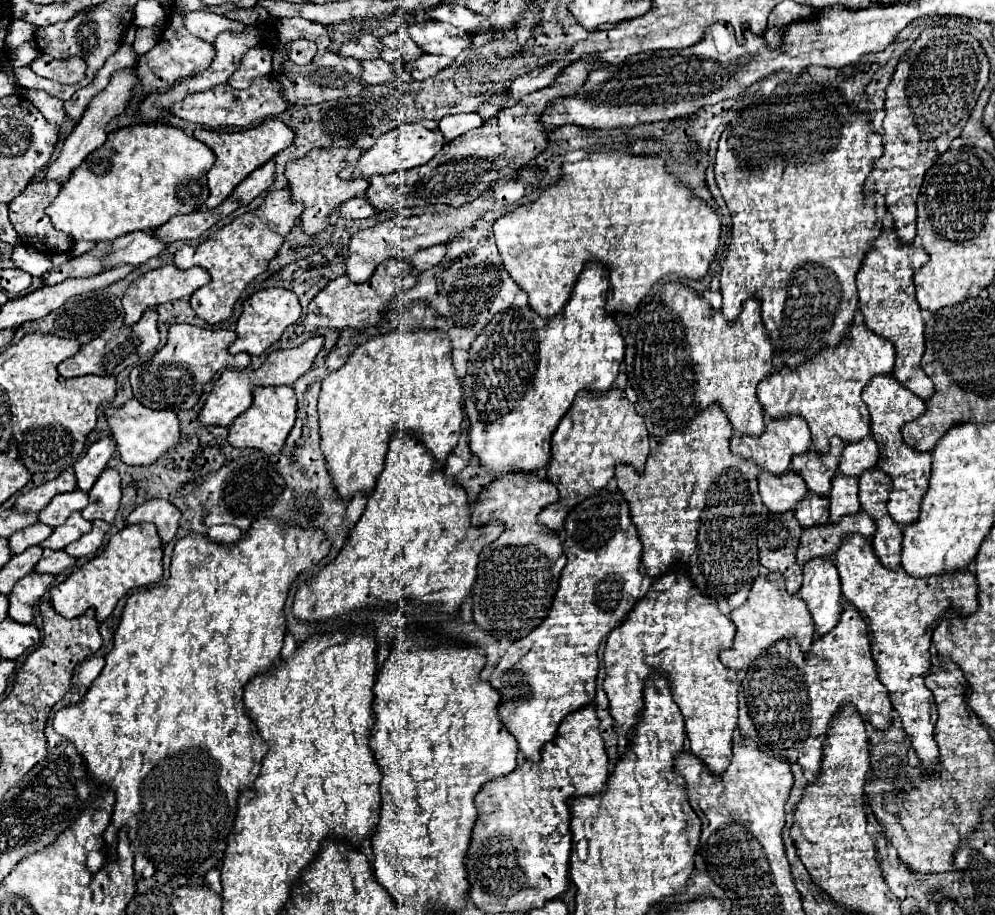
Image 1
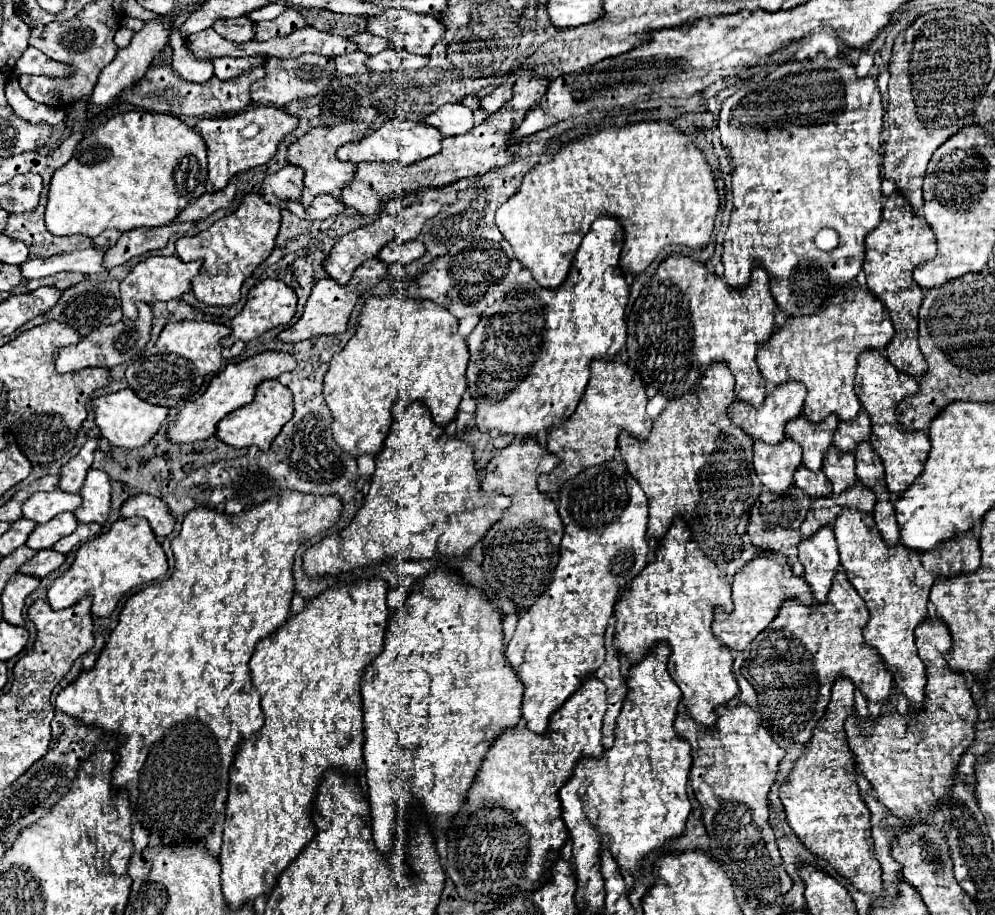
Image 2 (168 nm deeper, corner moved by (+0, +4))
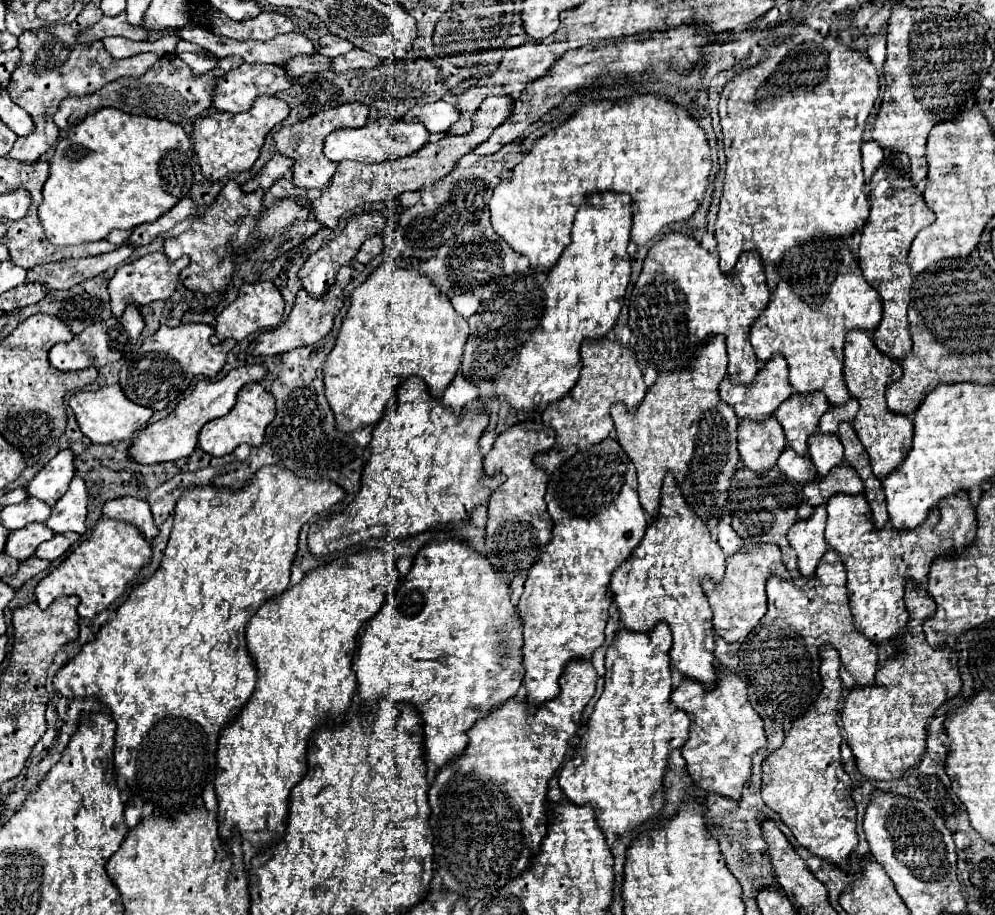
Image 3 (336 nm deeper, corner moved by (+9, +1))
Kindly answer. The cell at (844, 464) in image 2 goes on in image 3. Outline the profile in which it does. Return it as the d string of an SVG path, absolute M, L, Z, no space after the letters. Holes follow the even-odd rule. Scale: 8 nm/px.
M816 431L808 437L808 453L818 469L818 475L826 475L836 463L844 459L840 439L836 435L824 435L822 431Z

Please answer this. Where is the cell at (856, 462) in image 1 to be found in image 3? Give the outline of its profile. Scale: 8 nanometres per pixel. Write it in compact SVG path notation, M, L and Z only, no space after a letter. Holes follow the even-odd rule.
M850 397L846 405L842 407L830 407L822 419L820 419L820 431L824 433L836 433L838 425L844 421L854 421L854 415L858 411L858 399Z

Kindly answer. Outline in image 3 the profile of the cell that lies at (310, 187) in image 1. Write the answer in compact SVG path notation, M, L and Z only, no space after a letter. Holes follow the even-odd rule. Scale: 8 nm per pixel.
M342 103L342 105L336 105L328 111L320 111L316 115L310 115L308 119L300 121L300 123L286 125L280 131L276 131L276 135L274 135L276 149L282 155L294 159L294 167L292 167L294 183L304 189L324 189L330 183L330 179L338 167L336 163L328 161L322 153L326 135L340 129L340 127L360 127L366 121L368 121L368 107L364 103Z

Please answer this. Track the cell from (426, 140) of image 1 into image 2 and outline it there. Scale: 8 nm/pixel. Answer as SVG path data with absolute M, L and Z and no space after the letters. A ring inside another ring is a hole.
M389 120L385 122L379 130L371 132L359 142L345 144L337 150L337 158L341 162L403 162L403 164L413 164L417 160L435 156L441 152L441 132L437 128L425 124L425 122L411 122L411 120Z

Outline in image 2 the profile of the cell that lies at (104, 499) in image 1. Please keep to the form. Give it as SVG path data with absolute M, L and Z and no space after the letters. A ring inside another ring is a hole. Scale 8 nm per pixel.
M91 468L85 480L85 486L81 488L83 504L75 510L75 516L79 522L99 522L103 524L107 520L109 508L111 508L111 482L109 476L97 468Z

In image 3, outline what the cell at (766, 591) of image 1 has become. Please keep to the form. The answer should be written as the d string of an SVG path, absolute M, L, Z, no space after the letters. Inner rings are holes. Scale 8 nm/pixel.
M754 543L754 545L744 545L738 549L726 565L724 579L714 585L708 577L702 579L704 593L710 601L712 613L714 613L714 629L716 635L726 639L728 643L744 639L764 617L766 613L766 579L770 573L776 573L780 577L790 577L788 569L782 563L780 547L774 543Z

